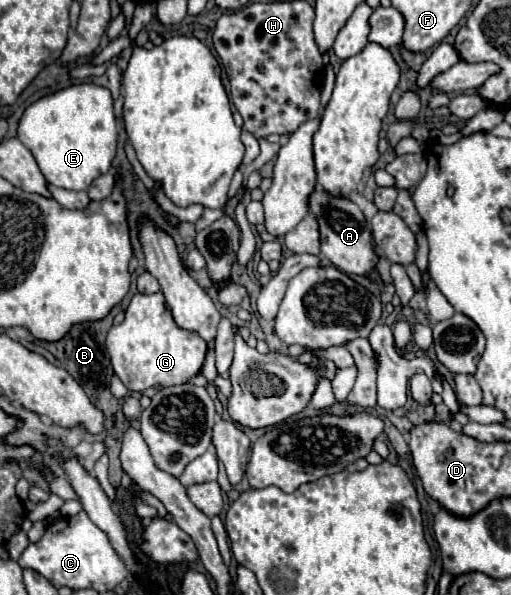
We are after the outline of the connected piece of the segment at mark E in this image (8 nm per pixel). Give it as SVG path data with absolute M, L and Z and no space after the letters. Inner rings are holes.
M76 84L64 90L58 90L54 94L42 96L40 100L32 102L24 110L18 122L18 140L32 152L48 184L54 184L66 190L88 190L94 178L110 170L112 160L116 156L118 132L116 132L116 118L112 110L110 90L98 84Z

